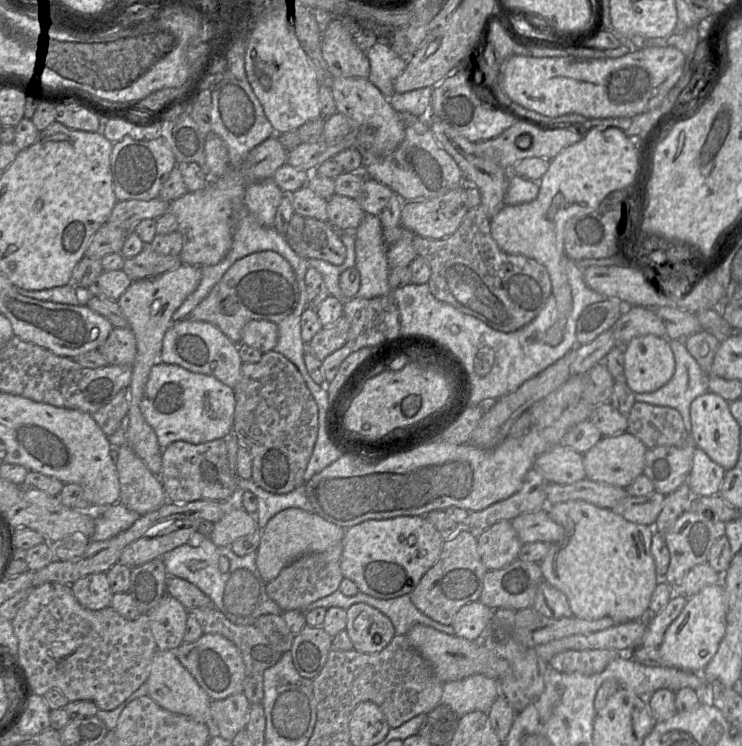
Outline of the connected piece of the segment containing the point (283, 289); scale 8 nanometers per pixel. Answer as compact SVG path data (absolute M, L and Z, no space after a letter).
M275 251L256 252L236 261L187 318L213 324L240 345L242 330L249 321L267 320L278 324L293 313L299 296L290 263Z

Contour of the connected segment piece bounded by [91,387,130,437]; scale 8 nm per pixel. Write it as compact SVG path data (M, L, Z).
M130 388L121 389L117 395L105 406L91 416L100 426L104 434L109 437L121 426L127 416L130 406Z

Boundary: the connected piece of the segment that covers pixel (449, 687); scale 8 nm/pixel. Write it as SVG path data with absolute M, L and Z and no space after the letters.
M473 675L443 685L441 704L451 708L461 718L473 711L489 712L501 695L498 681L484 675Z

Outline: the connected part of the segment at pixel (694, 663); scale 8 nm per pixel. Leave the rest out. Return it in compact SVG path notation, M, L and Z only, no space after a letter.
M722 583L704 587L688 597L678 617L666 630L658 647L662 664L701 673L716 654L726 631L726 600Z

